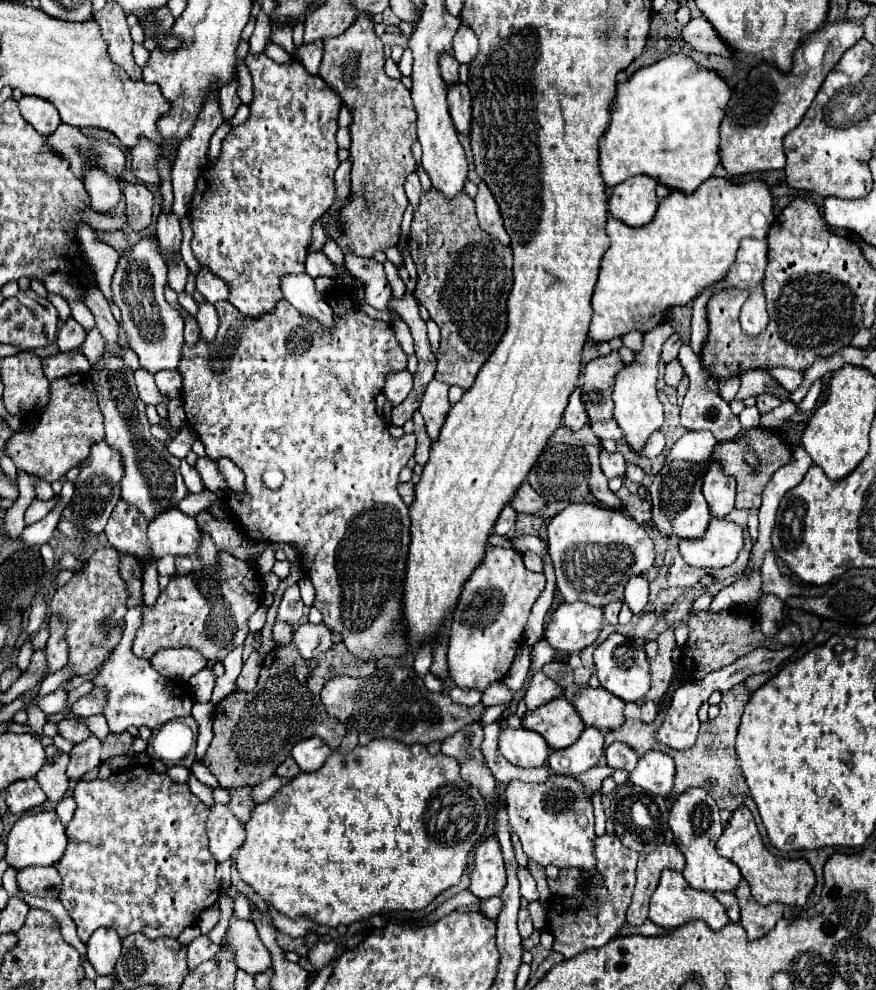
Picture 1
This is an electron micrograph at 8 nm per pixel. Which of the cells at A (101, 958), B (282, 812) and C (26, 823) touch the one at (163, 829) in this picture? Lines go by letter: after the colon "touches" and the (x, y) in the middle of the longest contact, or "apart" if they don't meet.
A: touches (104, 926)
B: apart
C: touches (66, 845)

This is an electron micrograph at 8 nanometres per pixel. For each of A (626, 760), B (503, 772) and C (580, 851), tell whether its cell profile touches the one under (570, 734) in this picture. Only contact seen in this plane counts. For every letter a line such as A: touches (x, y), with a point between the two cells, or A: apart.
A: apart
B: apart
C: apart

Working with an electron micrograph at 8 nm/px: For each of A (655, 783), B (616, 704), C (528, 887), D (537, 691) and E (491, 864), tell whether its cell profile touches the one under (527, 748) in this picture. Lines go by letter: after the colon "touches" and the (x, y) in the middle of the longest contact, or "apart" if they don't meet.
A: apart
B: apart
C: apart
D: apart
E: apart

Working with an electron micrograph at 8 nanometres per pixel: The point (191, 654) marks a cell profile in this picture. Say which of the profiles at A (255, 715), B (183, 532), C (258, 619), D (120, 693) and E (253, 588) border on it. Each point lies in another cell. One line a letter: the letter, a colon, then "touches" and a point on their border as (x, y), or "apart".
A: apart
B: apart
C: apart
D: touches (163, 675)
E: touches (181, 647)

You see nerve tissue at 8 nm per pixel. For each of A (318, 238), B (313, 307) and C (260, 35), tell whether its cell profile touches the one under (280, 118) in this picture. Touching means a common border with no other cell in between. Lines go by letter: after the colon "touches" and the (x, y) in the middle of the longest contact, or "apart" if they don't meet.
A: touches (311, 234)
B: touches (280, 278)
C: touches (256, 53)

